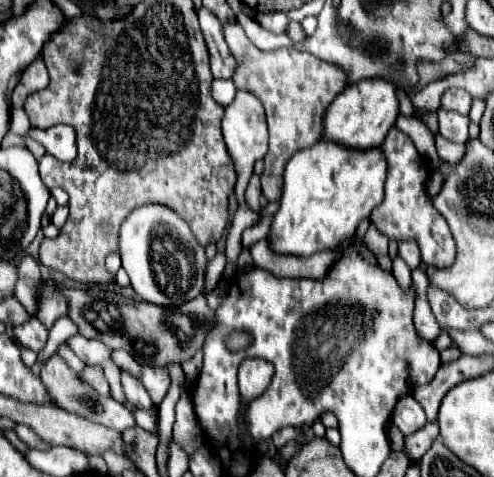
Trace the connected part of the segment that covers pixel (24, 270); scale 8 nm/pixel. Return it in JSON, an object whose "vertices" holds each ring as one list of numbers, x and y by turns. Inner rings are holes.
{"vertices":[[27,254,21,258,19,264,19,284,17,284,17,300,29,310,31,316,35,316,35,304,37,304,37,290,41,286,41,268,39,262]]}

